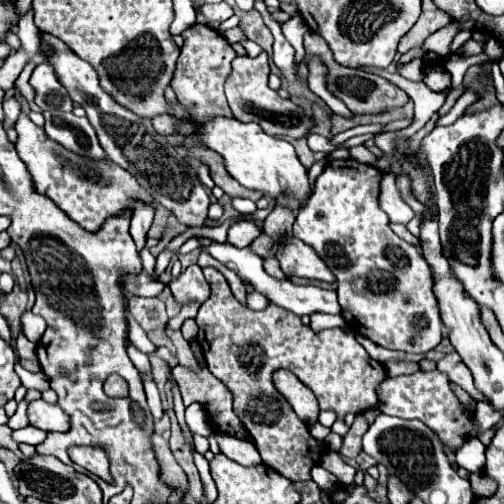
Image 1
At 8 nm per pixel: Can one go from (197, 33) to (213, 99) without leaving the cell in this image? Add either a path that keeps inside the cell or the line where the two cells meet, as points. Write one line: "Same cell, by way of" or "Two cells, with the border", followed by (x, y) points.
Same cell, by way of (204, 66)

